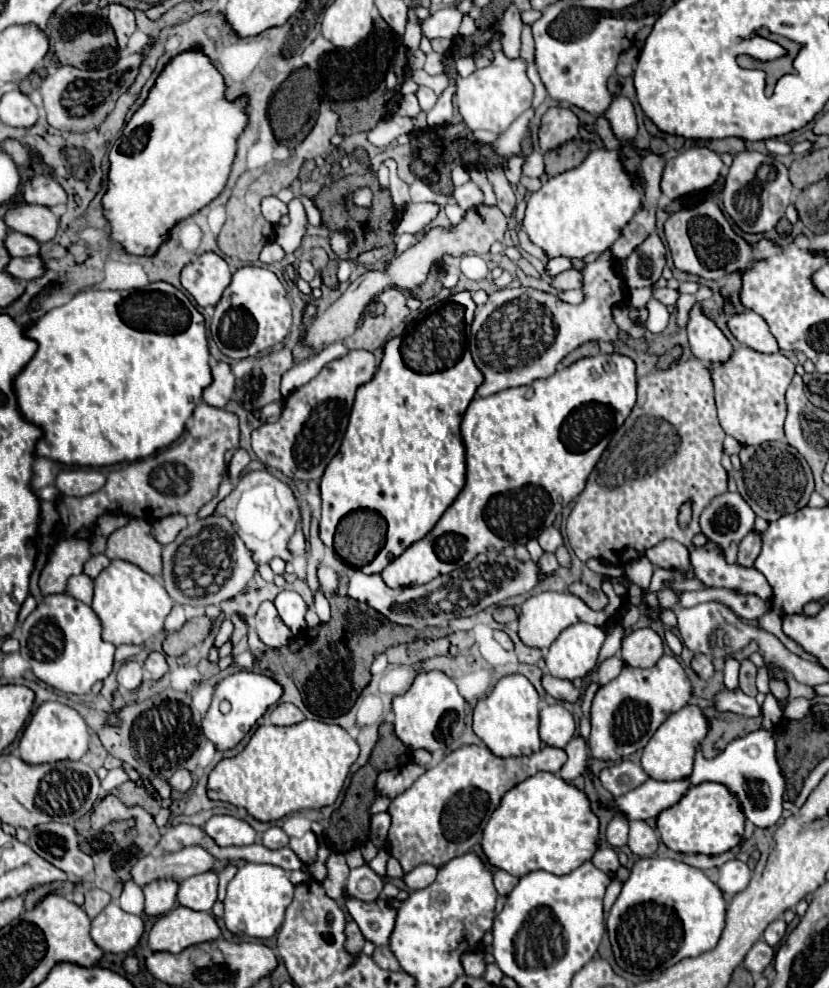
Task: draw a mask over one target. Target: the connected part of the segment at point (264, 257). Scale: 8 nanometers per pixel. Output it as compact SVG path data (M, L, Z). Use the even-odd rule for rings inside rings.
M269 242L261 252L261 262L265 264L273 264L273 260L283 260L283 258L285 258L285 252L275 242Z

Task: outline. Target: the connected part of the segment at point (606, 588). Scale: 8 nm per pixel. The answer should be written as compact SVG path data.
M603 582L603 592L609 596L609 604L603 612L595 612L591 610L589 606L585 606L585 602L573 594L563 594L563 592L541 592L541 594L535 594L531 598L527 598L521 606L521 612L519 612L519 638L531 646L531 648L549 648L557 638L559 634L569 628L571 624L577 624L577 622L589 622L589 624L595 624L595 626L605 626L607 624L607 614L621 614L623 610L623 598L615 594L611 582Z

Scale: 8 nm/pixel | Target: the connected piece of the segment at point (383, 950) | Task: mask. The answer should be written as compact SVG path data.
M379 946L375 952L373 952L373 960L383 968L383 970L401 970L397 958L393 958L393 952L389 950L389 946Z

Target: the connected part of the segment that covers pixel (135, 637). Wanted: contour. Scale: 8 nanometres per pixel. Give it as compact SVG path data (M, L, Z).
M111 560L111 564L95 578L95 598L91 608L101 620L105 642L115 646L139 646L163 630L163 622L173 608L173 600L159 578L153 578L131 562Z

